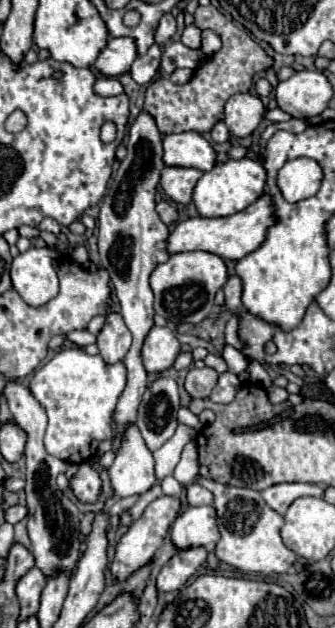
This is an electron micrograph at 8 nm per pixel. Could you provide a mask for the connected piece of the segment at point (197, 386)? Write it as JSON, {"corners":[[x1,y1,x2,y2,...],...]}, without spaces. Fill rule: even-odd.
{"corners":[[192,367,186,375,186,381,184,381,184,389,188,391,190,397,208,397,210,391,214,389,218,381,218,373,210,367,204,367,204,369,196,369]]}

